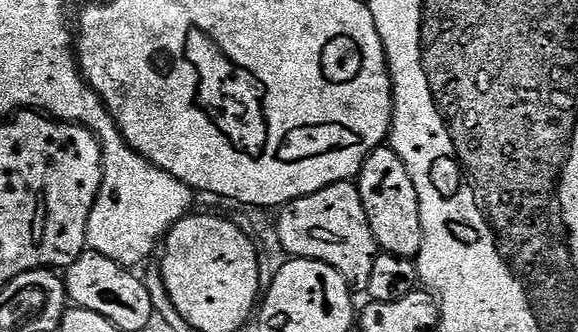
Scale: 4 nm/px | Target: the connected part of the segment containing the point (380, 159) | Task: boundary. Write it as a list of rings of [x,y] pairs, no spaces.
[[[382,146],[367,159],[361,168],[361,175],[356,177],[355,183],[359,194],[363,198],[363,210],[367,210],[367,222],[371,222],[371,234],[375,234],[375,242],[381,252],[390,252],[396,256],[415,258],[421,253],[423,246],[423,226],[419,214],[419,194],[415,194],[415,182],[411,182],[411,174],[407,174],[407,166],[399,158],[399,154],[392,147]]]

